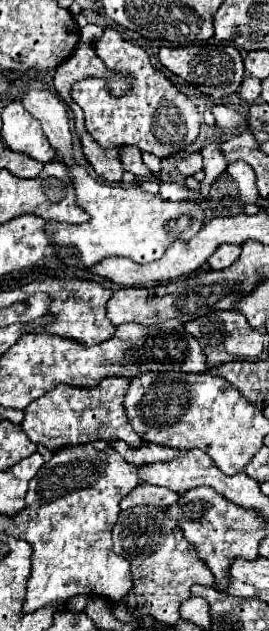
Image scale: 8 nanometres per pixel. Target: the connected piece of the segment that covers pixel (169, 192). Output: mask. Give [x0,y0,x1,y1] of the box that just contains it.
[160,183,202,201]

